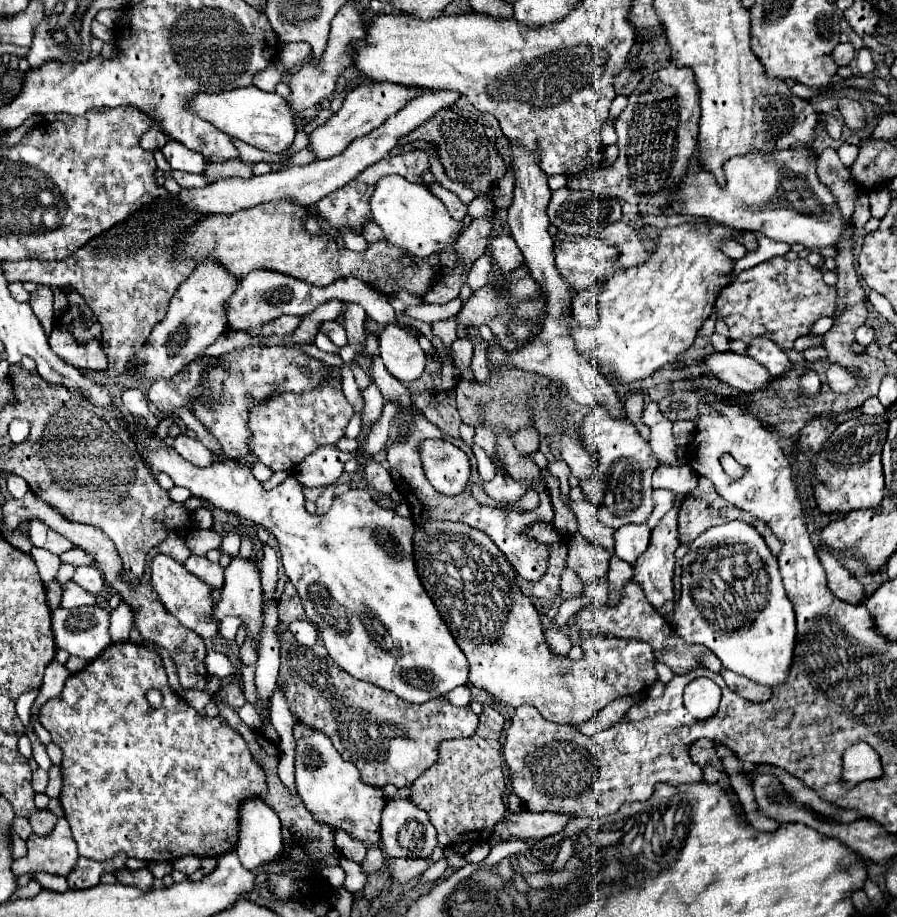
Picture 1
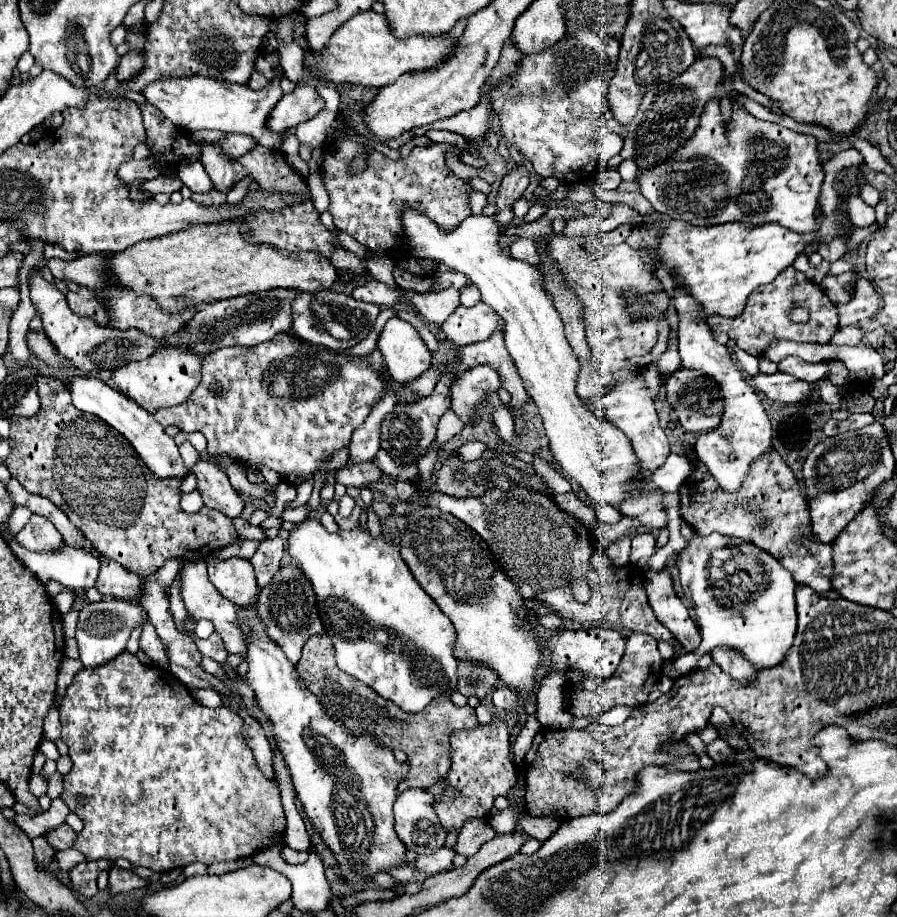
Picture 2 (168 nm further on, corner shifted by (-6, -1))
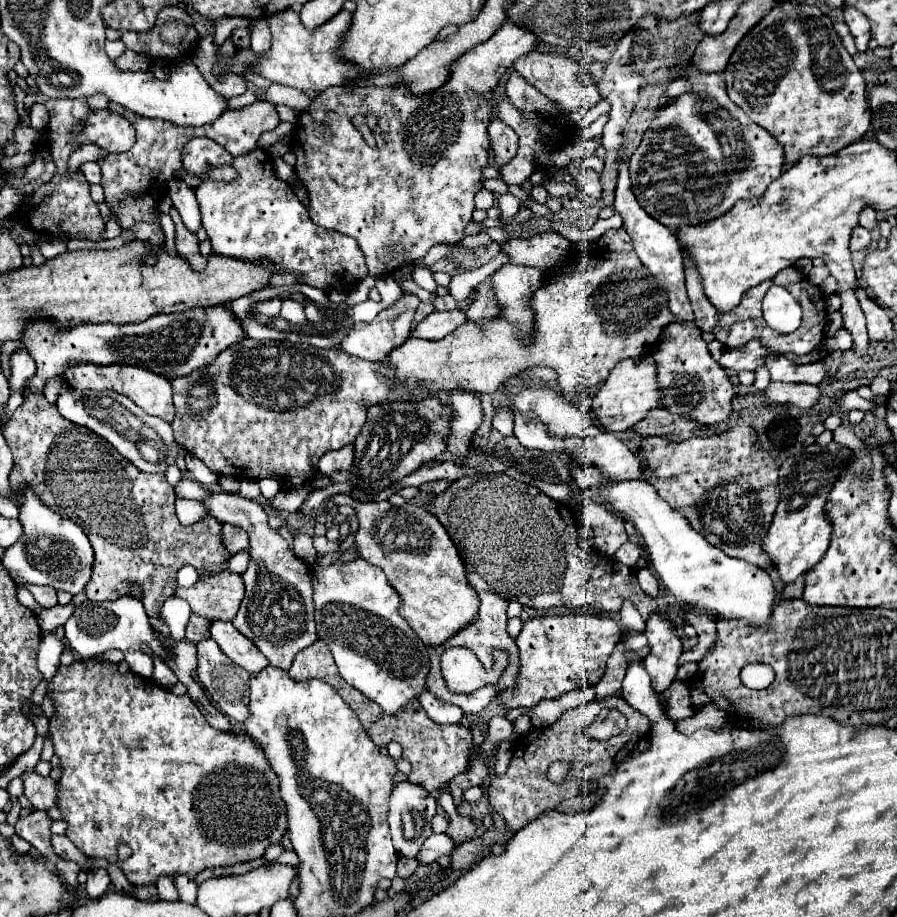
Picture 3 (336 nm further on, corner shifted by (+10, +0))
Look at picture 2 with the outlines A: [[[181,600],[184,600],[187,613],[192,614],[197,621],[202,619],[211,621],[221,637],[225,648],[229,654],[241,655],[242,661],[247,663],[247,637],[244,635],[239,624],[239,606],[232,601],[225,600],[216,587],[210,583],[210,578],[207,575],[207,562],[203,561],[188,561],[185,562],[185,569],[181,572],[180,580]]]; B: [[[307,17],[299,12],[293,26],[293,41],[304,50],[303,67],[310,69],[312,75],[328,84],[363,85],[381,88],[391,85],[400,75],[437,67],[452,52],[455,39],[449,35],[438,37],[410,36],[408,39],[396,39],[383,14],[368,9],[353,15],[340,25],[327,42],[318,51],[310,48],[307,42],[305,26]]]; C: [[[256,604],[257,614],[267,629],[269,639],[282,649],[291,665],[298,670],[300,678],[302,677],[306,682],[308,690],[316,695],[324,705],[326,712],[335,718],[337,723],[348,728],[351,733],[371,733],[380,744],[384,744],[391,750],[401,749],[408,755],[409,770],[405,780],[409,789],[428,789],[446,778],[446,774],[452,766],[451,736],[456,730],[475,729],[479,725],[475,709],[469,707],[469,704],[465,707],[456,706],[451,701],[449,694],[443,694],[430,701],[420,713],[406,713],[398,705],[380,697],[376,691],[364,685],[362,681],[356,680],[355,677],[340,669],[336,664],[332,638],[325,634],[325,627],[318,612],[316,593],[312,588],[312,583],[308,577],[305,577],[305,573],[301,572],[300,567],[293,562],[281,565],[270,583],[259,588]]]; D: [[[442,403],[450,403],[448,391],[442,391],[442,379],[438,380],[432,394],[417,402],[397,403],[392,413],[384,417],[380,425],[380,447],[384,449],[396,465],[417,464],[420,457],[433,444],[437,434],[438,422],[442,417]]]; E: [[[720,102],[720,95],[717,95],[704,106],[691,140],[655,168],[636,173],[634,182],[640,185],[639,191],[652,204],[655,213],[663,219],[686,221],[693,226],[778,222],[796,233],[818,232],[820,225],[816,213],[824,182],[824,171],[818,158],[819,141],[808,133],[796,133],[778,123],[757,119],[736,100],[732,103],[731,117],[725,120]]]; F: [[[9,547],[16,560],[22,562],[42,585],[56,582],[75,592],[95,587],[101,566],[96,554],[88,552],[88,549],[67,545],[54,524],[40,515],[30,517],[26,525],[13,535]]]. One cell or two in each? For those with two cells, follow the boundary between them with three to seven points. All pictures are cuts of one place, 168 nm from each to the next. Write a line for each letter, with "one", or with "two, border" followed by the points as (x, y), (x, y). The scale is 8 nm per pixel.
A: one
B: one
C: two, border (324, 634), (314, 634), (303, 645), (295, 665)
D: one
E: one
F: two, border (12, 541), (16, 541), (29, 550), (36, 551), (51, 551), (64, 543)

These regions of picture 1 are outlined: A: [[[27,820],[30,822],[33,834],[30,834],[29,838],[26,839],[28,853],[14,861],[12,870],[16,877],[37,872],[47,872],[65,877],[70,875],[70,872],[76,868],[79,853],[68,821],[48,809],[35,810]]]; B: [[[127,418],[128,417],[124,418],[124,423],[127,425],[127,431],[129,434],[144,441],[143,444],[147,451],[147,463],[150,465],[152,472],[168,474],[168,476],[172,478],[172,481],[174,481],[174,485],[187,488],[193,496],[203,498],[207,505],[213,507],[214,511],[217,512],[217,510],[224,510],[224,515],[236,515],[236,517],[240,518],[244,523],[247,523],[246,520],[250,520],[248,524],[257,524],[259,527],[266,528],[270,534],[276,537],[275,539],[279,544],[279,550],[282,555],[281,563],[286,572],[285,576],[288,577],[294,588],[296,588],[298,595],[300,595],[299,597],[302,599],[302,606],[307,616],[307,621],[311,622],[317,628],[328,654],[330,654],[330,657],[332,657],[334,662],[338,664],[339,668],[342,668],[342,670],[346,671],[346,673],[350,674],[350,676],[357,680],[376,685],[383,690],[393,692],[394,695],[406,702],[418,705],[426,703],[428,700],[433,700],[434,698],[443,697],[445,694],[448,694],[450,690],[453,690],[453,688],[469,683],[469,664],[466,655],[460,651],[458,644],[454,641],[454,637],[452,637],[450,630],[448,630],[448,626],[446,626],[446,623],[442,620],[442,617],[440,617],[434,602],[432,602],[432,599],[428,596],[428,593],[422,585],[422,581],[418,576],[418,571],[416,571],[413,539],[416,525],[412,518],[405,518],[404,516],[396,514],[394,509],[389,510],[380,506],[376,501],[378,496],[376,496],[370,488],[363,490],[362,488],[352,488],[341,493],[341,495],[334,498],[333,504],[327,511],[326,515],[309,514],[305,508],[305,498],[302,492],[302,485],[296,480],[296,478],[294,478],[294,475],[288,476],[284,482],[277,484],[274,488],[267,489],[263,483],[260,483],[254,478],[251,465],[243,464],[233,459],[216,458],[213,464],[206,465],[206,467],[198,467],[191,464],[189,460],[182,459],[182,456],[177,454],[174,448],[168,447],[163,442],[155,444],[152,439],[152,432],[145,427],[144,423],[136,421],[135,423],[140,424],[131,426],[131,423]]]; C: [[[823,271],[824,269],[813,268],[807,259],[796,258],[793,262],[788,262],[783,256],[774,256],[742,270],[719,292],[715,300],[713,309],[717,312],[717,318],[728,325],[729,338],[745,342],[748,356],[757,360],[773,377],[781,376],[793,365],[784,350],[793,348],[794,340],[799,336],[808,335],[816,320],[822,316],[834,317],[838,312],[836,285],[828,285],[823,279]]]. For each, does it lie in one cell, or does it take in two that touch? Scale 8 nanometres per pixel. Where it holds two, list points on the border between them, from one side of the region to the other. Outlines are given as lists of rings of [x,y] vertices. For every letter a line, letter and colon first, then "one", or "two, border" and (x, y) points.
A: two, border (59, 817), (49, 832), (43, 835), (33, 833)
B: one
C: two, border (747, 345), (755, 336), (763, 335), (771, 339), (783, 351)

